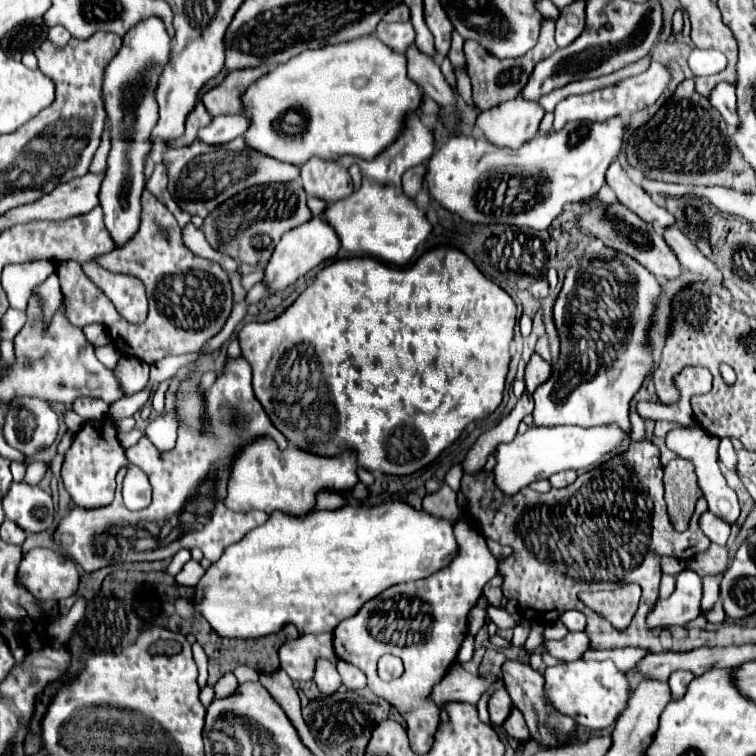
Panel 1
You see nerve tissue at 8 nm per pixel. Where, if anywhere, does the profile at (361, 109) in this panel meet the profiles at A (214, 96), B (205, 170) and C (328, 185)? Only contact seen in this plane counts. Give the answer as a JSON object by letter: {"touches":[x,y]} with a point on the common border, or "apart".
{"A":{"touches":[247,87]},"B":{"touches":[268,155]},"C":{"touches":[317,158]}}

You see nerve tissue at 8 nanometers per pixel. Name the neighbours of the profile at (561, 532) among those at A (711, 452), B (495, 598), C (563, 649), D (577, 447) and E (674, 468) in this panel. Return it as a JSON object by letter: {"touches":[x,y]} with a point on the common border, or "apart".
{"A":{"touches":[707,502]},"B":{"touches":[502,582]},"C":{"touches":[588,638]},"D":{"touches":[502,491]},"E":{"touches":[666,507]}}

